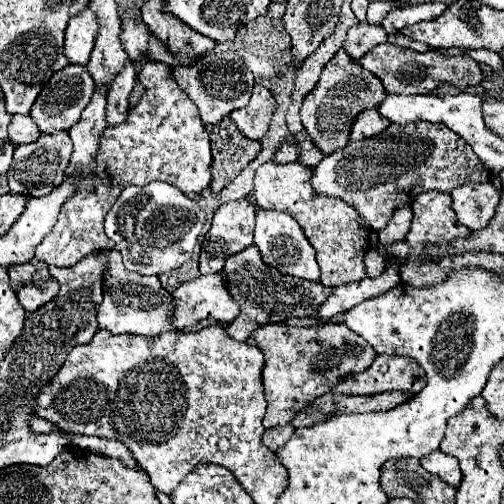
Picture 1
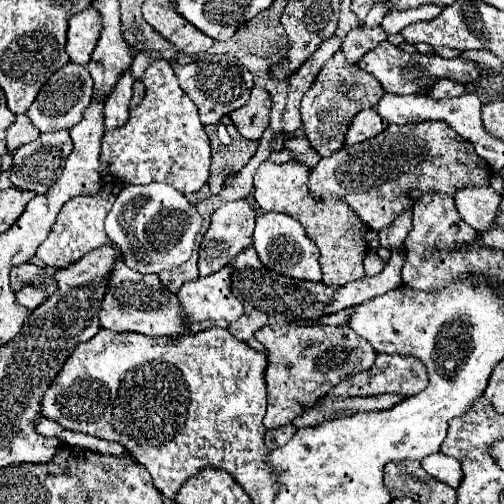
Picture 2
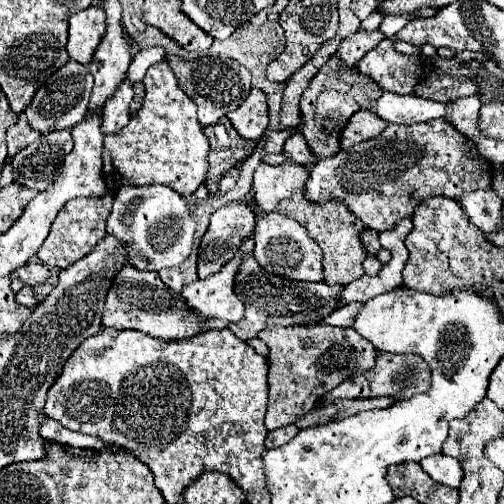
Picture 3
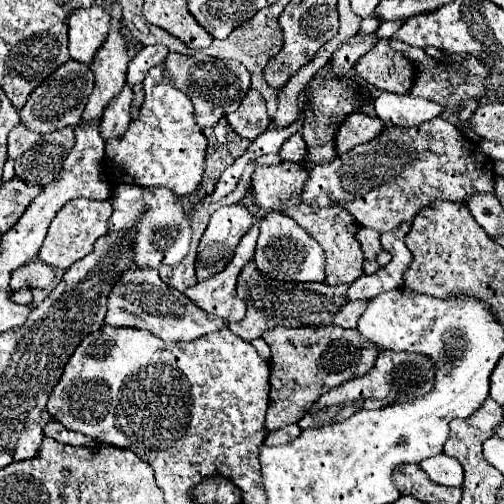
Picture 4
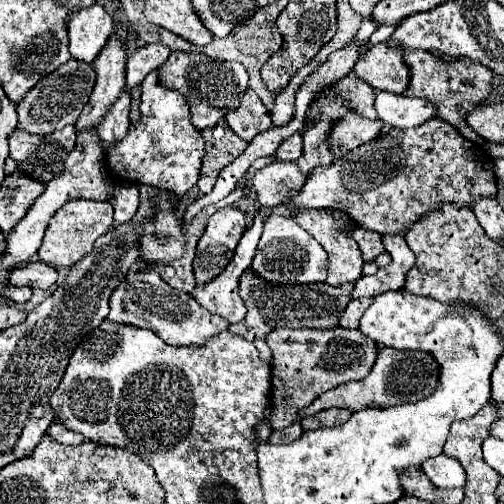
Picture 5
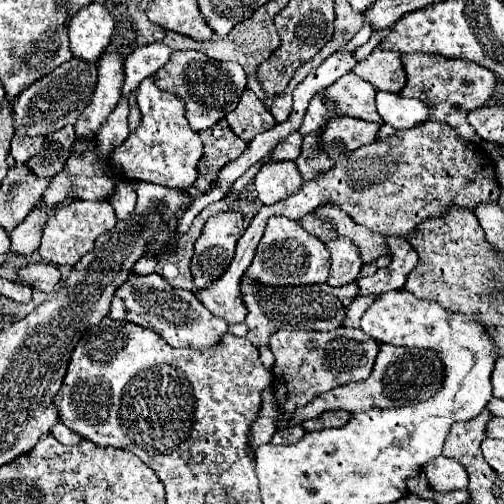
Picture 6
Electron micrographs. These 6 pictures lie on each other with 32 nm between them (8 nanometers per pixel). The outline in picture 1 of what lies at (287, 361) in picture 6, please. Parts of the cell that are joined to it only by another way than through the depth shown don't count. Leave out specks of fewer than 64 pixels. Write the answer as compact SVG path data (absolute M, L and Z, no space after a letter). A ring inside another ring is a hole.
M266 324L264 328L256 328L256 332L252 332L252 338L264 354L262 384L268 402L264 416L266 428L288 424L314 398L330 392L344 378L364 372L376 358L372 346L344 324Z

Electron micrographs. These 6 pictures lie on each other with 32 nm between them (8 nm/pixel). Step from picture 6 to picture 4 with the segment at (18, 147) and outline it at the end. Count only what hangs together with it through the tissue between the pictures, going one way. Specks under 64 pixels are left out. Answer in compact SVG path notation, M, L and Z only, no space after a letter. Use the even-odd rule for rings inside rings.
M20 122L16 128L12 128L12 132L8 132L8 158L18 158L22 156L32 144L36 144L40 140L40 134L30 132L28 128L24 128L24 124Z

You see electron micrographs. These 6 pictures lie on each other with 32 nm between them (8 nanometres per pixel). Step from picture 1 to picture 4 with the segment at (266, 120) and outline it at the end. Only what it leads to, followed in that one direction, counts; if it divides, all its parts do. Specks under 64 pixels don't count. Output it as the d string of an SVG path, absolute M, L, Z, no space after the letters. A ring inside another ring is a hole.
M250 90L246 94L246 98L242 100L242 104L238 106L238 110L230 112L226 118L228 118L230 126L242 138L248 138L248 140L256 140L256 136L270 126L264 98L256 90Z

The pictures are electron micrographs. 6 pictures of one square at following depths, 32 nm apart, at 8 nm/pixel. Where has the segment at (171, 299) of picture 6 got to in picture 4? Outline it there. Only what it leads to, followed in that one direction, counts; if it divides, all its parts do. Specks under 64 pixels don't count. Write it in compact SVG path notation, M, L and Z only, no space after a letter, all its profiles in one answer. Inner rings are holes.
M126 268L120 280L114 284L108 294L108 312L104 316L104 324L116 328L138 328L148 330L164 342L192 342L210 332L218 332L226 326L218 316L210 316L194 306L182 292L164 284L158 276L158 270L140 270Z

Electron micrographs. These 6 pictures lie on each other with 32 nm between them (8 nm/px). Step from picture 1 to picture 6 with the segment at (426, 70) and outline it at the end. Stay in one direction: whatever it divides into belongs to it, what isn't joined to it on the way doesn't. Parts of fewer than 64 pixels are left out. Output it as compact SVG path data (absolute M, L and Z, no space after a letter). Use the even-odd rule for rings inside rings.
M376 46L368 58L360 60L354 66L354 74L358 74L362 80L370 82L376 90L386 92L400 92L406 84L406 72L400 60L400 52L384 50Z

